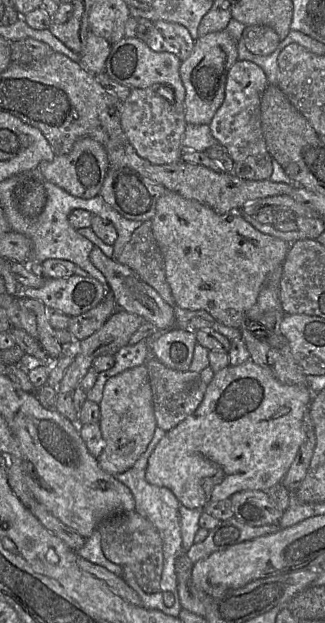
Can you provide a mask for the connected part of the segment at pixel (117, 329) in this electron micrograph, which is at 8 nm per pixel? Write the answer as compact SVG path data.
M116 309L98 331L86 339L74 343L74 360L59 384L59 392L72 394L81 379L90 370L93 360L100 355L114 355L120 348L128 345L132 335L144 322L145 320L138 315Z

